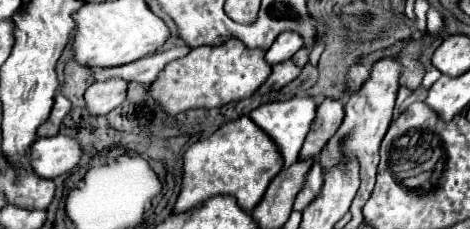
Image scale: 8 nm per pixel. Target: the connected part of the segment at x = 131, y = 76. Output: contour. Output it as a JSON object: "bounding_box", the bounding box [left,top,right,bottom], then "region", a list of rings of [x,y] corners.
{"bounding_box":[92,46,190,84],"region":[[[190,46],[184,48],[172,48],[172,50],[164,50],[158,54],[152,54],[148,58],[140,58],[136,62],[130,64],[122,64],[118,68],[102,68],[102,70],[94,70],[92,76],[94,80],[106,80],[106,78],[122,78],[128,82],[142,82],[142,84],[150,84],[158,72],[174,58],[180,58],[184,54],[188,54]]]}

